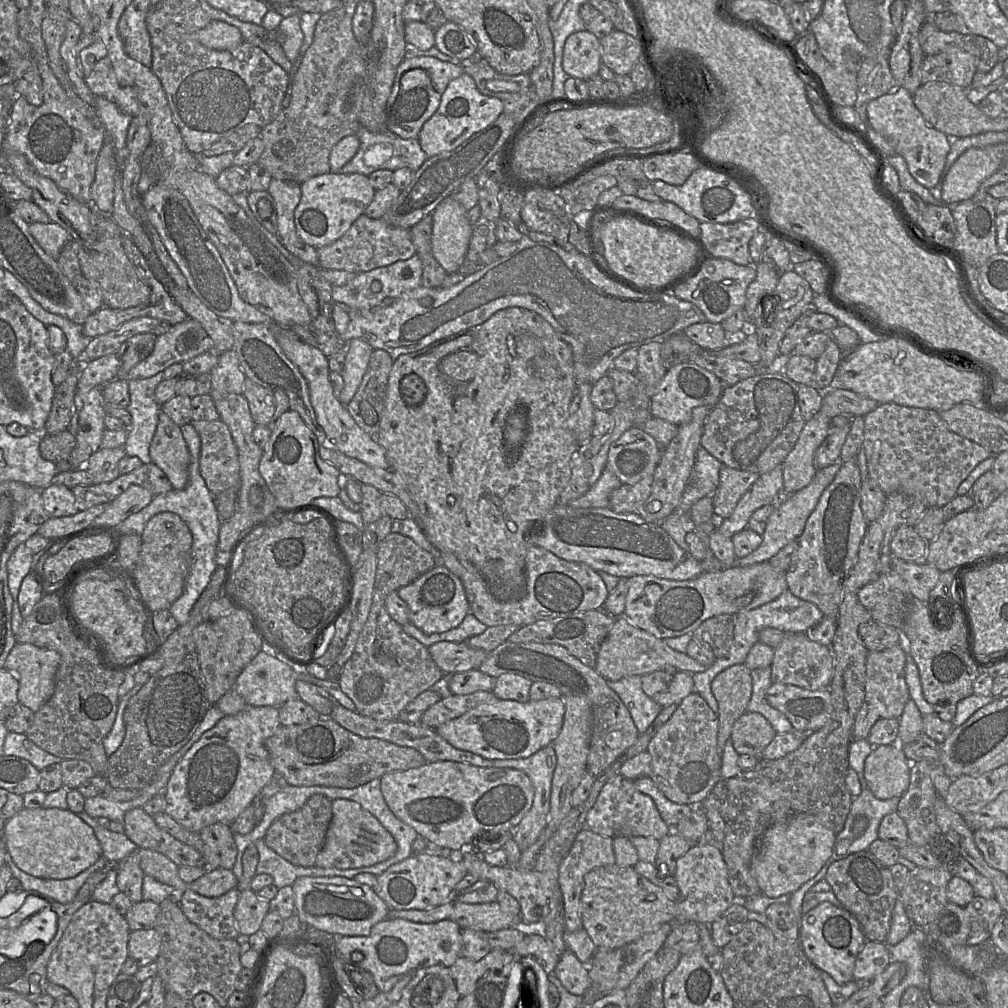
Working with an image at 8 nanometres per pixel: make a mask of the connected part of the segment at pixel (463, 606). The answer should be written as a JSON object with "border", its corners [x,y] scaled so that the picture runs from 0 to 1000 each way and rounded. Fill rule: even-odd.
{"border":[[[439,560],[421,568],[408,579],[394,585],[407,605],[407,617],[423,629],[438,628],[454,622],[466,607],[460,581],[451,569]]]}

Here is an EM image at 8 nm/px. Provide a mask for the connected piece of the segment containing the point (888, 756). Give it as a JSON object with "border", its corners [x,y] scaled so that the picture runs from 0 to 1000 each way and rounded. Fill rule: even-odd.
{"border":[[[891,737],[869,740],[858,755],[860,781],[874,794],[894,791],[902,781],[903,762]]]}

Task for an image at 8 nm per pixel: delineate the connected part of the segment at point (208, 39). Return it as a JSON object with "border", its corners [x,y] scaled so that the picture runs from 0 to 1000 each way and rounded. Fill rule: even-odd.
{"border":[[[210,20],[203,28],[193,31],[192,39],[217,51],[231,49],[242,41],[236,28],[217,20]]]}

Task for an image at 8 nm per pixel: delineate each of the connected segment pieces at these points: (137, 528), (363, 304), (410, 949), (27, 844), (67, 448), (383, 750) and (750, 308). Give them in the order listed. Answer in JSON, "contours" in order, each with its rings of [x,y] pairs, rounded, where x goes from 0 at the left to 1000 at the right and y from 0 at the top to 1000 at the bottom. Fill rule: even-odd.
{"contours":[[[[189,420],[179,423],[179,426],[188,450],[188,476],[185,483],[181,486],[171,485],[164,490],[154,492],[145,503],[115,521],[122,530],[140,531],[146,518],[152,512],[160,508],[171,508],[176,510],[187,522],[190,530],[190,559],[184,576],[182,589],[168,603],[178,621],[187,616],[190,603],[216,563],[214,551],[219,522],[219,516],[212,501],[212,493],[205,484],[197,465],[198,433]]],[[[519,233],[517,238],[513,240],[513,247],[505,254],[494,256],[489,261],[475,267],[474,269],[463,274],[459,279],[444,286],[424,286],[419,283],[419,260],[415,253],[411,253],[407,257],[394,259],[388,263],[373,266],[371,268],[356,271],[352,276],[341,284],[330,284],[329,297],[331,302],[329,304],[329,317],[332,323],[332,327],[335,333],[341,340],[345,340],[349,336],[360,336],[363,338],[370,347],[378,346],[383,348],[390,358],[396,353],[401,351],[410,350],[416,348],[425,342],[450,333],[456,329],[472,324],[484,317],[490,311],[505,305],[516,305],[535,312],[540,315],[550,326],[552,331],[566,345],[568,351],[569,362],[569,374],[571,377],[571,385],[576,380],[590,381],[598,373],[608,365],[608,358],[617,351],[620,347],[625,345],[634,345],[637,342],[654,339],[658,340],[667,332],[677,330],[680,325],[690,320],[702,319],[698,311],[688,301],[676,298],[669,292],[666,293],[637,293],[630,291],[598,274],[592,266],[588,263],[584,254],[581,254],[570,246],[570,248],[561,248],[556,244],[547,243],[543,240],[531,240],[528,239],[523,233]],[[406,266],[408,268],[408,275],[402,277],[399,273],[401,267]],[[376,279],[379,282],[379,287],[376,291],[370,291],[367,287],[369,280]]],[[[391,911],[382,912],[371,918],[366,929],[331,928],[330,940],[342,956],[366,964],[377,984],[386,984],[402,968],[411,968],[414,962],[431,957],[448,958],[457,948],[457,920],[448,913],[438,913],[431,916],[412,916],[406,913]],[[350,944],[358,944],[361,950],[356,955],[349,952]]],[[[22,803],[6,814],[3,828],[6,841],[16,859],[27,867],[45,872],[67,872],[102,849],[93,823],[68,803]]],[[[67,426],[56,431],[42,429],[39,446],[45,456],[55,460],[58,468],[66,468],[74,466],[71,460],[71,447],[74,441],[75,435]]],[[[327,711],[314,715],[278,720],[263,735],[268,756],[290,780],[323,780],[351,782],[389,765],[403,765],[424,757],[408,741],[396,740],[375,732],[361,732],[342,723]]],[[[758,260],[751,261],[749,265],[750,275],[741,285],[740,300],[737,304],[743,319],[748,319],[752,302],[760,293],[768,289],[775,272],[777,272],[772,271],[765,263]]]]}

